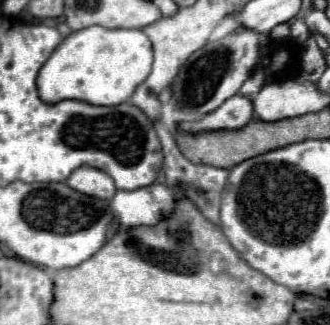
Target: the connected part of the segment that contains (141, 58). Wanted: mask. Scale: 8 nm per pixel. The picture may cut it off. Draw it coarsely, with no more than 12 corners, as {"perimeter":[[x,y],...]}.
{"perimeter":[[86,27],[38,73],[46,103],[126,103],[150,75],[142,29]]}

